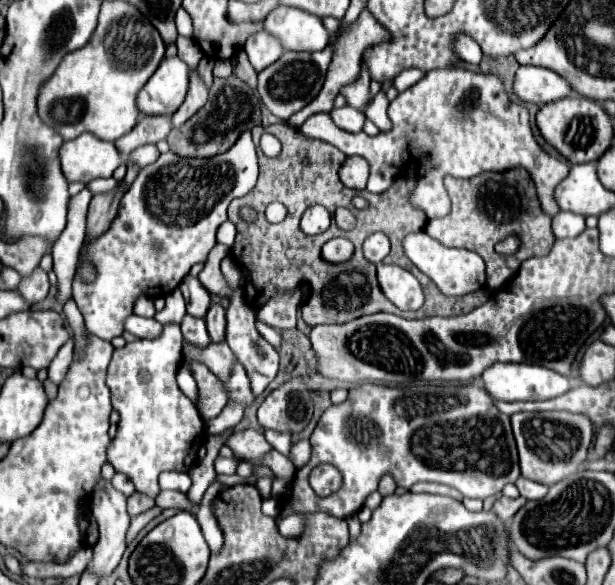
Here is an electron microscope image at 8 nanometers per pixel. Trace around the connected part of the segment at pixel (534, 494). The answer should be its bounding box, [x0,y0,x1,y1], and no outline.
[516,478,548,500]

